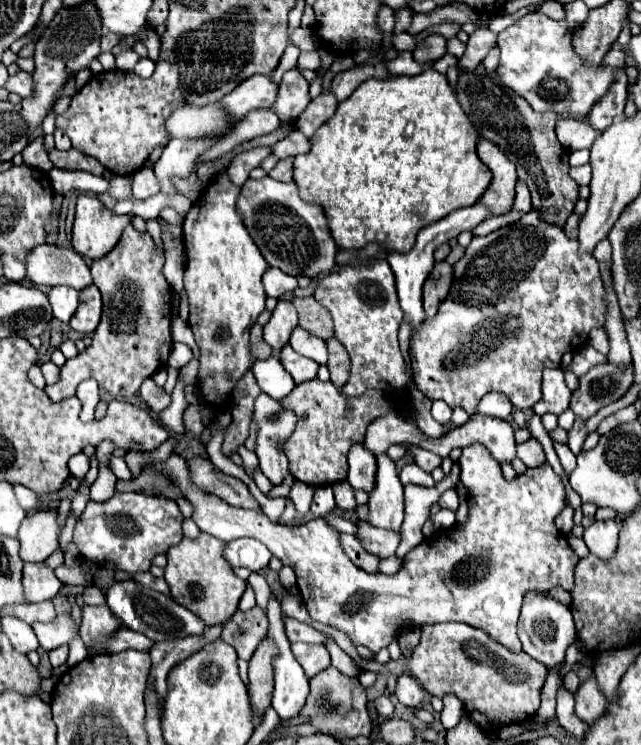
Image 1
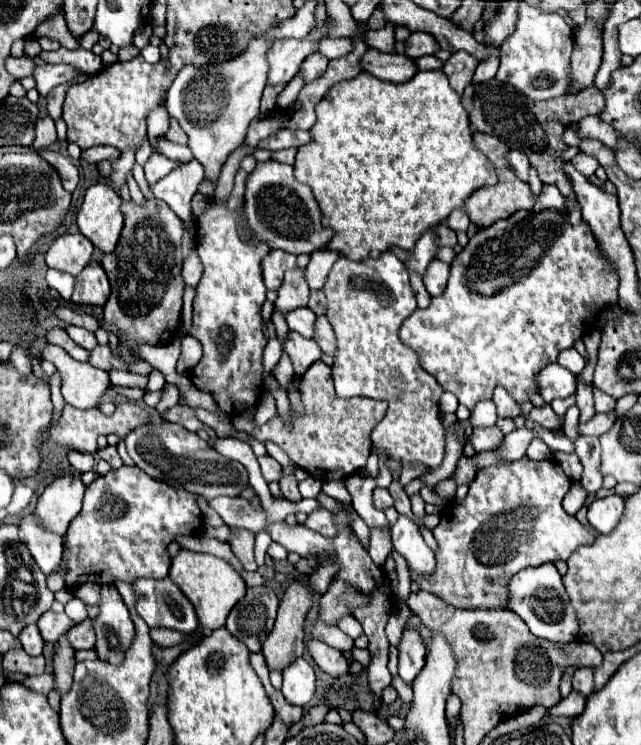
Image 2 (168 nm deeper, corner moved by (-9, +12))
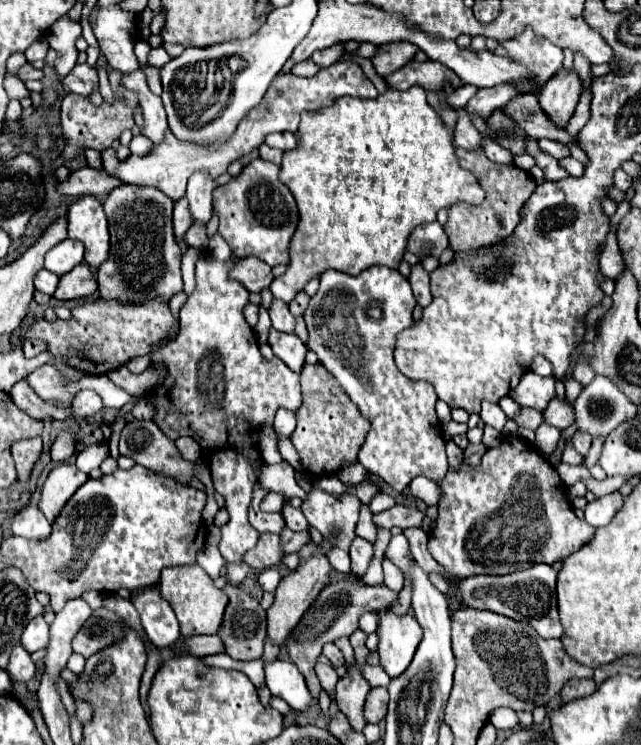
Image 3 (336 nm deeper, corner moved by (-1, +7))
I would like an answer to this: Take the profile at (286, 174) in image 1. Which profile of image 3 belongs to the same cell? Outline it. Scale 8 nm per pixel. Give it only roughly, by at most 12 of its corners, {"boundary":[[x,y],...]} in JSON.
{"boundary":[[269,145],[259,147],[261,159],[279,165],[283,151]]}

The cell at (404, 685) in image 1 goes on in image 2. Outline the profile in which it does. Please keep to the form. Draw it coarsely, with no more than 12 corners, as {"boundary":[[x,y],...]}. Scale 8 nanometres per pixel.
{"boundary":[[417,630],[403,632],[399,676],[413,684],[425,666],[425,646]]}

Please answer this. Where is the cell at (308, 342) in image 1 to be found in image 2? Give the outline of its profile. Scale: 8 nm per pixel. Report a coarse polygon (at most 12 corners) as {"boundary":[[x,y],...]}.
{"boundary":[[311,308],[285,316],[289,330],[303,338],[315,336],[317,316]]}

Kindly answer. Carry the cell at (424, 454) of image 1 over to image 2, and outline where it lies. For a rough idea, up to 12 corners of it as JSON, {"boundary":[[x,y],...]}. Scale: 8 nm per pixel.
{"boundary":[[391,252],[323,292],[335,392],[387,400],[379,454],[437,468],[443,388],[399,338],[417,308]]}

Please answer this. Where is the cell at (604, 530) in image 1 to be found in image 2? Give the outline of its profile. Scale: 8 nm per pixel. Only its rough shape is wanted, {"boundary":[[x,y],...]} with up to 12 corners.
{"boundary":[[613,494],[595,500],[587,520],[599,534],[617,528],[623,498]]}

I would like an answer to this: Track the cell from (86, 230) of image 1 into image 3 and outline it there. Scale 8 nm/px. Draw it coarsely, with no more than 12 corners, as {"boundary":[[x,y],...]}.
{"boundary":[[95,197],[69,207],[69,239],[85,245],[85,263],[109,257],[107,219]]}

